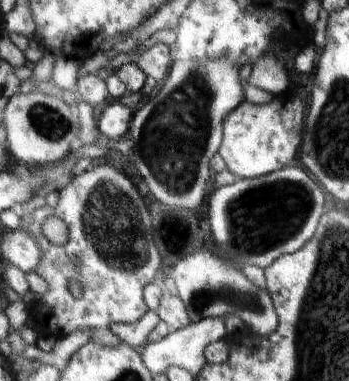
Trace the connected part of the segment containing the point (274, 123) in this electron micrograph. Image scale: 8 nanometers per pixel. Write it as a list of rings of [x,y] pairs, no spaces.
[[[279,95],[261,105],[245,100],[225,116],[218,154],[224,159],[226,168],[243,179],[264,176],[293,165],[302,142],[304,117],[305,102],[297,95],[293,95],[293,99]]]

